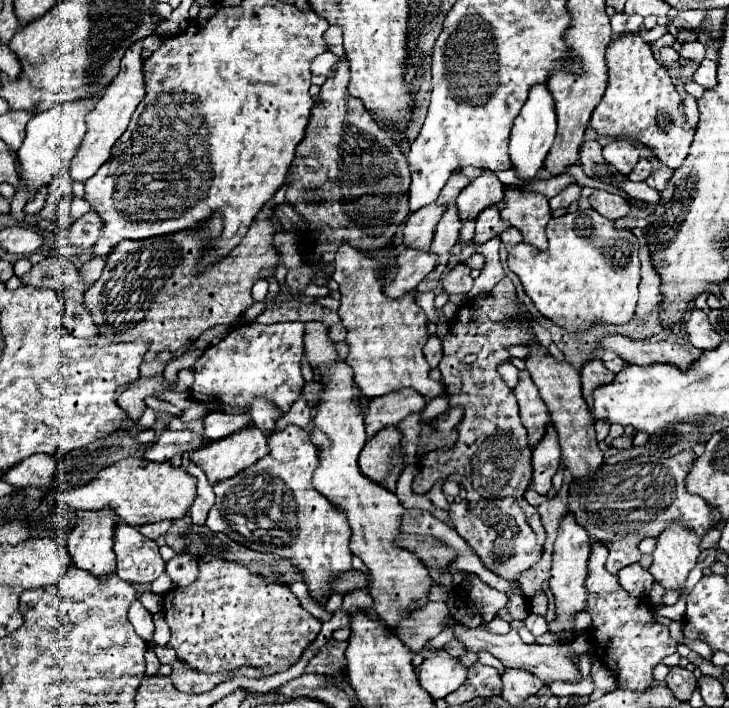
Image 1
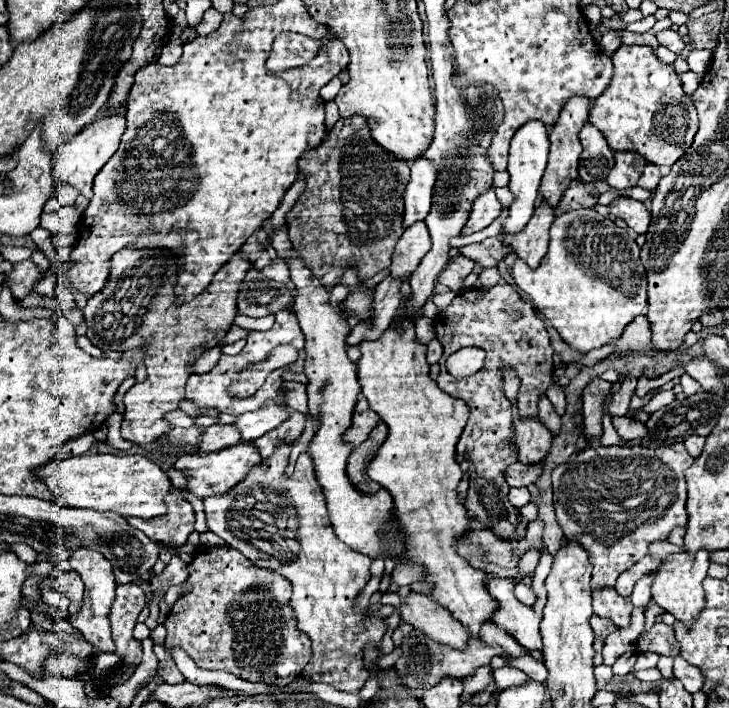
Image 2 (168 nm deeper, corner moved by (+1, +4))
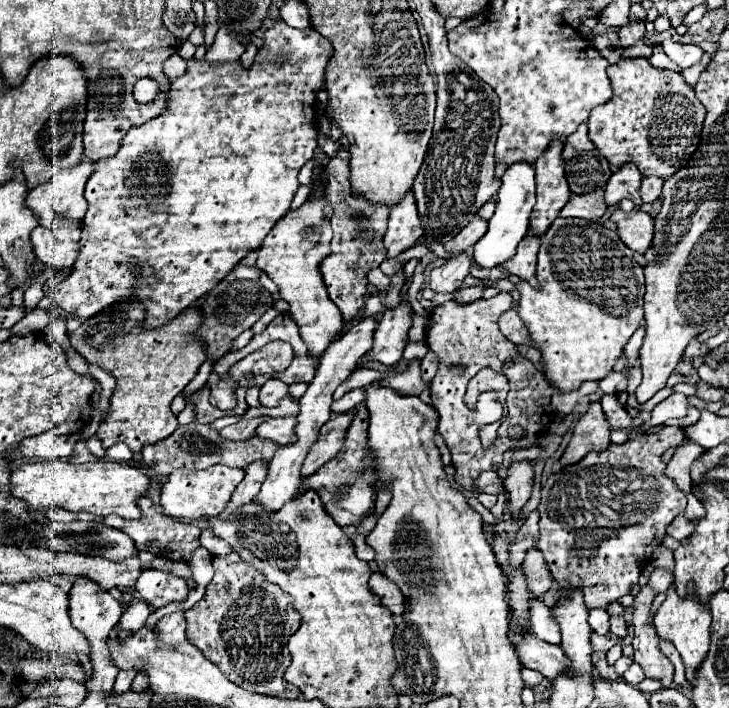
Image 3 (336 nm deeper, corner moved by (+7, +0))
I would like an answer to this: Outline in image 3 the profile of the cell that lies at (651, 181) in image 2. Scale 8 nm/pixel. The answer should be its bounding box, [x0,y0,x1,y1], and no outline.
[639,177,663,203]

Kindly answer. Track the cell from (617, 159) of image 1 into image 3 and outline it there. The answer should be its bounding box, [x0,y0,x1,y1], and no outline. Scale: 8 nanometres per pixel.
[605,163,643,205]

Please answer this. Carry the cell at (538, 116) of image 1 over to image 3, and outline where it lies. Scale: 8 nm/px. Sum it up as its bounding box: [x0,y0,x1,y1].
[473,161,535,267]

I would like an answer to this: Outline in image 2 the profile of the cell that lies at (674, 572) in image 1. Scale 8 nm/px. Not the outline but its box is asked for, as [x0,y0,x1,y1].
[653,551,709,629]

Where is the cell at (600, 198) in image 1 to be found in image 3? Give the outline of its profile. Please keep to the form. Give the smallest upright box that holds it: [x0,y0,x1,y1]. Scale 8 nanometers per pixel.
[611,209,653,253]

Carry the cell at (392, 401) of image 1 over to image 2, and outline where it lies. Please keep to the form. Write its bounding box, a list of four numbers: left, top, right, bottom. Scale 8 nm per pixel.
[347,395,379,447]

